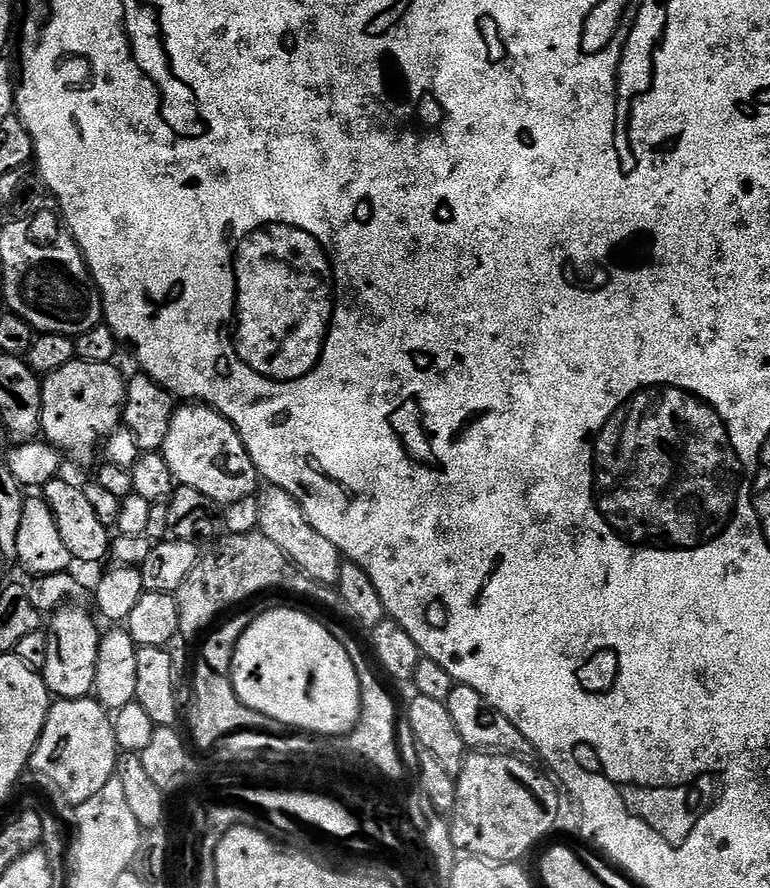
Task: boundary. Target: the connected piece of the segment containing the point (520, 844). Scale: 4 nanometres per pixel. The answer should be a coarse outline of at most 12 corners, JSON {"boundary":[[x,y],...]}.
{"boundary":[[465,755],[446,832],[461,853],[520,862],[561,793],[519,756]]}

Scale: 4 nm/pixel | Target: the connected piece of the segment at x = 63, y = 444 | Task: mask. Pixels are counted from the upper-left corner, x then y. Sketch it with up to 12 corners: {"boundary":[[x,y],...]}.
{"boundary":[[75,359],[43,377],[40,430],[88,460],[121,427],[126,376]]}

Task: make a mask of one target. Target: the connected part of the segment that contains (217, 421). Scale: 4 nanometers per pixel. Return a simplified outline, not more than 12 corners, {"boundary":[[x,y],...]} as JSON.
{"boundary":[[207,404],[173,411],[177,485],[227,506],[257,491],[238,430]]}

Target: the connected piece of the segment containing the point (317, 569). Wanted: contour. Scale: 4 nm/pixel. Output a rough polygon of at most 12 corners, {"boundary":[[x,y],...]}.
{"boundary":[[268,486],[258,532],[315,584],[335,585],[340,552],[298,502]]}

